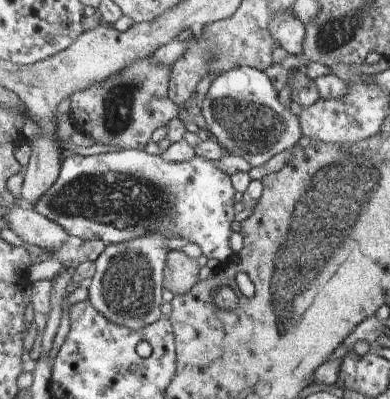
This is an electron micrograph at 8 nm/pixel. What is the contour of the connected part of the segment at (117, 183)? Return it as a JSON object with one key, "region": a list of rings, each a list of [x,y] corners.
{"region":[[[126,147],[120,151],[109,152],[97,156],[80,156],[72,155],[64,159],[59,180],[42,196],[34,205],[37,212],[40,212],[44,217],[48,217],[52,221],[59,223],[72,236],[78,236],[85,240],[102,240],[107,245],[130,241],[139,237],[144,237],[149,233],[164,232],[174,230],[178,237],[186,238],[190,243],[197,244],[202,253],[209,258],[216,258],[220,264],[230,261],[234,255],[234,250],[230,247],[230,235],[232,235],[232,221],[236,217],[234,211],[234,203],[236,203],[236,188],[232,183],[232,176],[222,171],[215,166],[214,161],[205,159],[204,157],[196,156],[193,160],[180,163],[167,162],[161,155],[149,154],[146,150],[130,150]]]}

